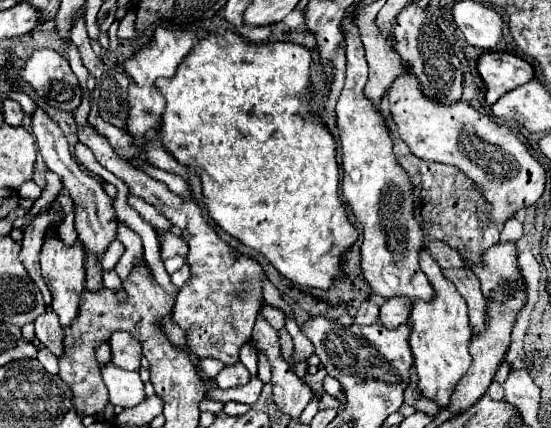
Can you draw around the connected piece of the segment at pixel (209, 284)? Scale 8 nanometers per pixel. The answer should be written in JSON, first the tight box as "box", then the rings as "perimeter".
{"box":[77,122,265,364],"perimeter":[[[89,122],[77,124],[79,142],[83,142],[95,154],[97,162],[113,172],[119,180],[123,180],[131,194],[143,198],[155,210],[159,210],[173,226],[181,230],[183,240],[189,244],[187,262],[191,264],[191,280],[177,292],[177,302],[173,310],[173,320],[187,336],[187,346],[197,358],[219,358],[225,364],[239,362],[239,348],[251,340],[251,332],[261,310],[261,282],[265,280],[265,272],[259,262],[239,254],[227,242],[223,242],[217,232],[207,224],[201,214],[201,208],[193,200],[185,200],[173,194],[163,182],[153,180],[143,174],[127,160],[119,158],[105,136],[101,136]]]}

